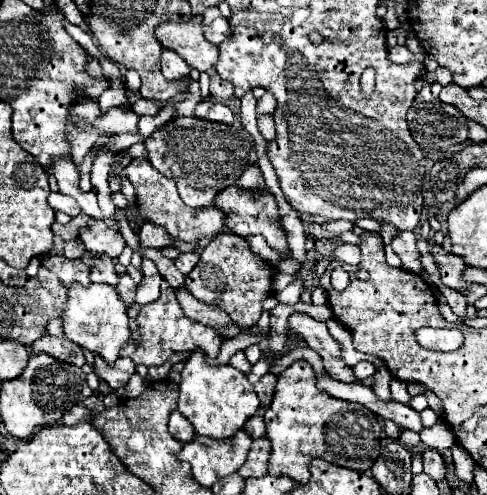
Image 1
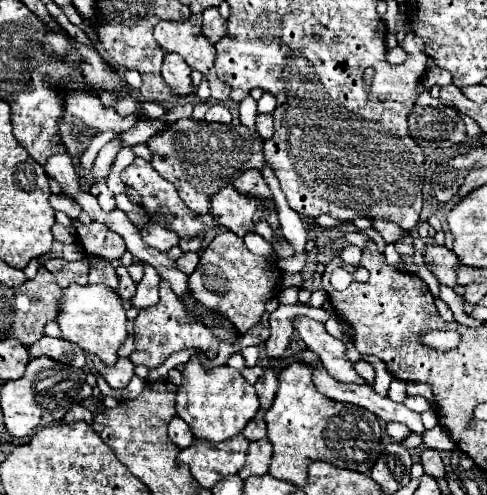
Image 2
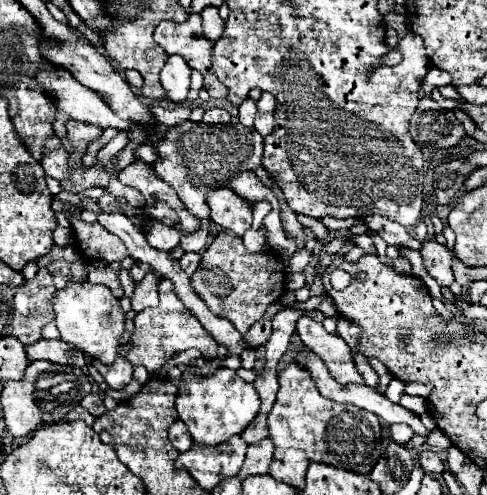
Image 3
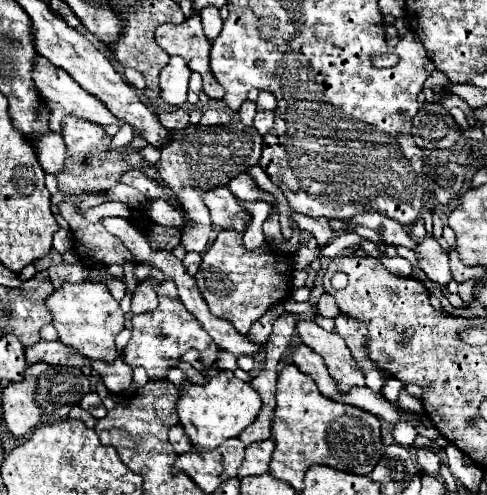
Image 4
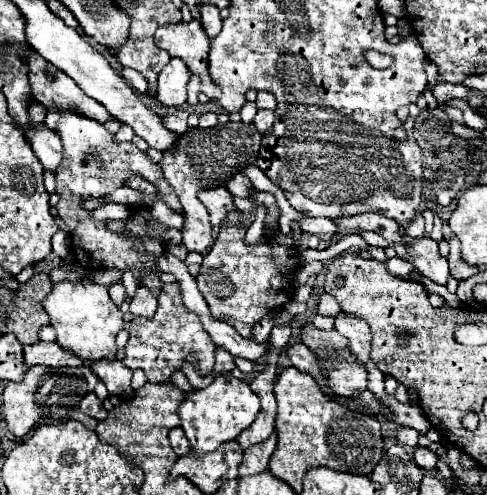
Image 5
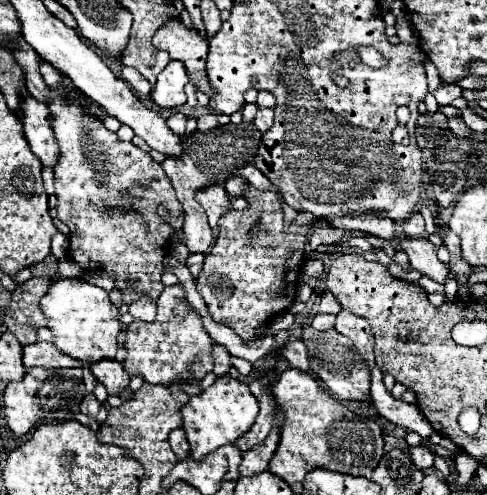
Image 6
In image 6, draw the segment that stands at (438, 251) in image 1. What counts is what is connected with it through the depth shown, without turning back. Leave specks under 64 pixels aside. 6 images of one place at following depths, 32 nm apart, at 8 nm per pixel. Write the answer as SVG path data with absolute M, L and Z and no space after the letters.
M400 238L394 242L394 248L408 254L410 266L414 270L444 284L448 276L448 268L438 260L434 246L426 238Z

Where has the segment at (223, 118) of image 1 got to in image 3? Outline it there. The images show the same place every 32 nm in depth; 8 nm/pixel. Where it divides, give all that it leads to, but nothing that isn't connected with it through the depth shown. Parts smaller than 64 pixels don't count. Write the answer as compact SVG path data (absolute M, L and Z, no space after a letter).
M208 108L204 112L204 118L202 118L204 124L228 124L230 122L230 114L222 108Z

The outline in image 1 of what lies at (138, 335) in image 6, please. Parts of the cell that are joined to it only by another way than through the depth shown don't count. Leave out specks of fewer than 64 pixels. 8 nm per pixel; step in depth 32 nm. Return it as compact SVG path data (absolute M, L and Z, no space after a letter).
M162 284L160 298L156 302L140 308L136 324L138 324L138 332L140 332L140 344L138 344L136 352L132 354L134 364L160 366L170 358L170 354L184 352L184 350L202 350L208 358L216 358L220 352L222 338L216 334L216 330L208 328L204 324L198 324L194 320L188 320L176 300L176 292L168 284Z

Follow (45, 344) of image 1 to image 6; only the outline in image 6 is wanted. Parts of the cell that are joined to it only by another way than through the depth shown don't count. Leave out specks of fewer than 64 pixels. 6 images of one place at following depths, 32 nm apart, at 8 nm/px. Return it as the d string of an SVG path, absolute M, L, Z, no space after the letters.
M34 342L24 346L22 364L26 368L40 366L40 368L80 368L82 362L58 352L52 342Z

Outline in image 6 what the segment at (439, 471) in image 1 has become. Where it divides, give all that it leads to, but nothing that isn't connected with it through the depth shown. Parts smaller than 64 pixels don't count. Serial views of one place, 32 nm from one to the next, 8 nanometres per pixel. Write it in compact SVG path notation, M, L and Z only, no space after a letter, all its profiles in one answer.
M408 446L410 458L412 462L422 468L422 470L430 470L434 466L434 454L426 448L426 446Z

